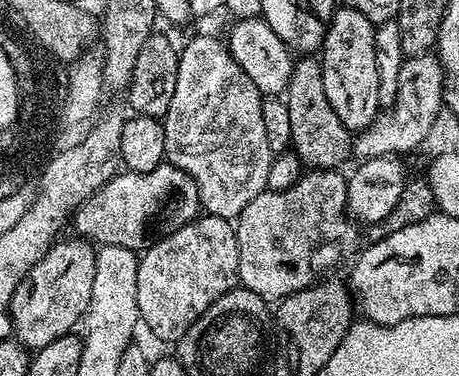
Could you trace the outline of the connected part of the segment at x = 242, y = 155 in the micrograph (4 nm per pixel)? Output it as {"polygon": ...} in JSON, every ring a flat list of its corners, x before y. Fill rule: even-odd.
{"polygon":[[198,35,181,48,178,56,178,76,176,77,176,93,172,93,172,105,167,109,162,128,164,129,164,145,166,155,174,155,174,143,186,135,186,127,190,131,206,131,210,127,210,139,202,139,202,159,210,163,210,171,202,171,198,179,202,179,202,187,198,191,200,207,205,214,215,215,221,219,237,220,238,215,261,191,267,190,268,165,271,161,268,149,268,133,264,133,264,115,262,113,263,94,256,85,252,85,252,77,244,73,232,57,229,46,222,43,214,35]]}

